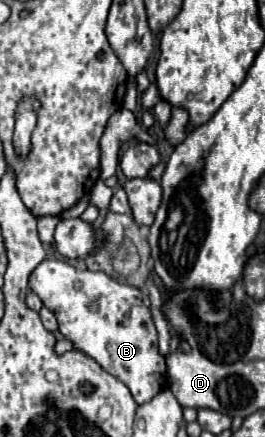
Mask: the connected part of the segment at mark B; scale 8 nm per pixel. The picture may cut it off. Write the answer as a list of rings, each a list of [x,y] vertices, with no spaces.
[[[45,259],[43,263],[39,263],[31,273],[29,287],[41,297],[43,305],[49,311],[53,311],[53,315],[59,321],[59,331],[63,333],[65,339],[73,343],[73,349],[95,359],[103,371],[125,383],[137,403],[143,403],[149,397],[147,383],[159,383],[159,391],[167,387],[165,357],[159,353],[157,347],[157,329],[151,317],[151,309],[147,307],[149,297],[143,295],[137,287],[129,283],[119,283],[117,279],[101,271],[93,273],[89,269],[77,269],[69,261],[59,261],[59,259]]]

